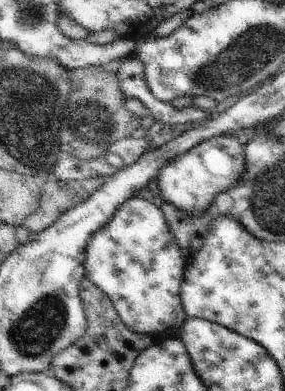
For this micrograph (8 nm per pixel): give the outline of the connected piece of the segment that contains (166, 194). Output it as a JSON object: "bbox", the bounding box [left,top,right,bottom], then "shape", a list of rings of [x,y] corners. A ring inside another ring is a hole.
{"bbox":[156,136,246,216],"shape":[[[219,136],[197,144],[187,153],[171,159],[160,171],[156,185],[161,198],[191,216],[202,216],[218,193],[231,189],[246,170],[244,146],[237,136]]]}

